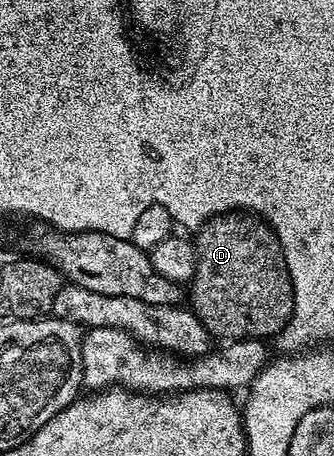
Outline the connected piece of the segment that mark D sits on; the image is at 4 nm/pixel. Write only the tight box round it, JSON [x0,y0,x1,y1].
[189,211,295,343]

